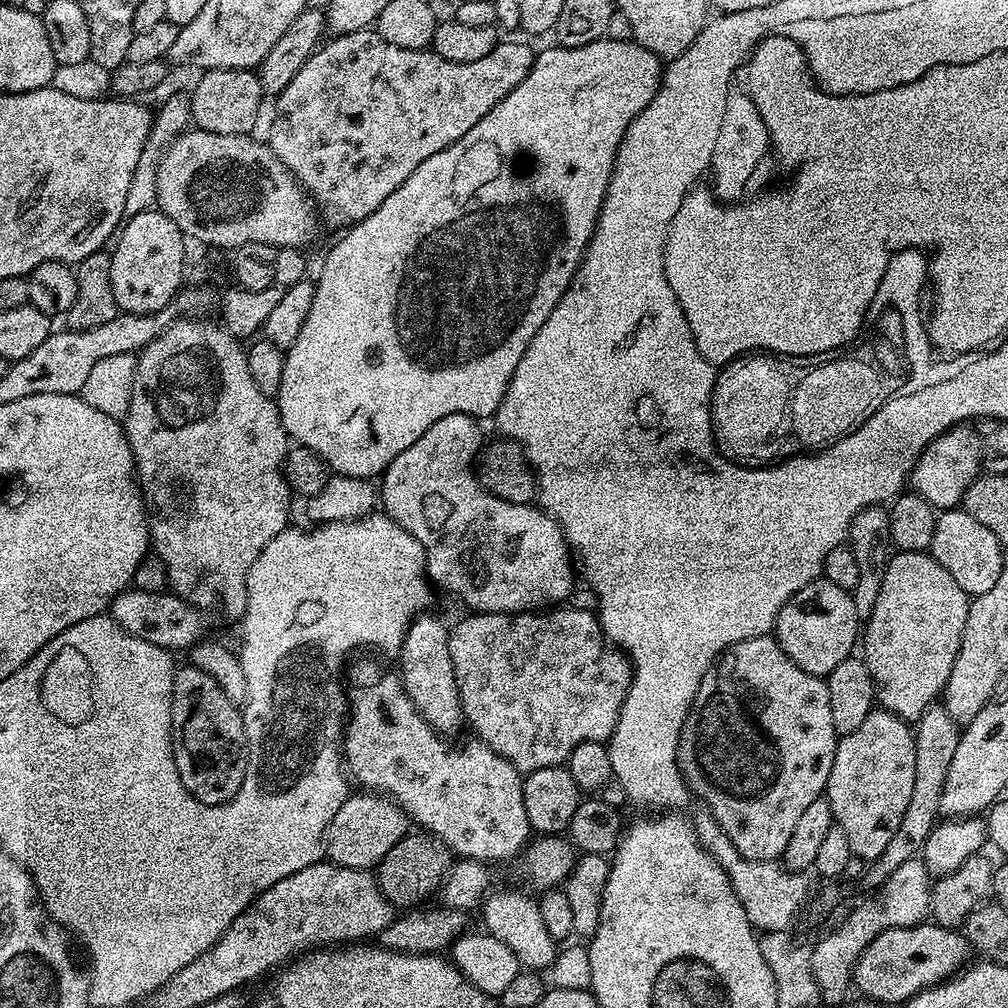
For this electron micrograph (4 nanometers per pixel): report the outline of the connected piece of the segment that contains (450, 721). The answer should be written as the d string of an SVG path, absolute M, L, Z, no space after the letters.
M421 614L408 625L408 633L404 635L404 641L398 653L400 668L398 675L400 683L403 684L406 694L410 698L412 705L422 714L422 718L433 728L435 732L449 734L456 732L461 727L465 727L466 721L464 711L460 705L460 695L458 694L458 682L454 674L454 660L450 658L450 646L448 645L449 625L443 624L436 616Z

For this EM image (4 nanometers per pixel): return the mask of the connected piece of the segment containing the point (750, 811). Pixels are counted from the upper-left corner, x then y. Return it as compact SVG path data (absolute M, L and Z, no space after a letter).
M775 635L755 636L737 644L731 644L713 660L712 665L706 670L696 691L694 702L688 711L684 729L680 731L680 750L676 753L676 763L680 766L680 775L688 783L688 791L703 807L707 808L709 814L718 822L718 826L722 826L722 830L726 832L726 838L734 842L742 858L776 862L783 857L786 842L790 842L790 834L794 834L794 825L798 822L798 817L808 809L810 802L819 800L824 795L824 787L830 778L830 766L834 766L837 739L834 718L830 718L830 690L827 679L810 674L797 666L782 650Z

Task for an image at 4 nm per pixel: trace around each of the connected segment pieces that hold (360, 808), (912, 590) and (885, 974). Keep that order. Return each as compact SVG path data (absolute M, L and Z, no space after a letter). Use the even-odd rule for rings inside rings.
M360 790L349 795L342 806L338 806L338 814L330 822L328 831L324 834L324 846L329 861L347 868L375 869L386 854L401 840L409 835L410 821L399 804L386 796L367 790Z
M897 551L882 571L884 577L882 590L878 590L878 602L874 602L874 610L862 628L862 659L870 672L875 703L898 718L915 722L926 709L941 699L950 670L954 670L962 630L966 630L970 597L928 552Z
M935 922L888 929L862 950L855 965L854 988L861 992L861 997L877 1005L900 1006L910 997L918 995L923 988L934 988L952 979L969 960L970 949L963 931L944 928Z

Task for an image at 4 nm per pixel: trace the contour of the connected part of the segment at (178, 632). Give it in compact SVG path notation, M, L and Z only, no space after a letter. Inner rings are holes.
M129 586L113 598L110 615L114 623L122 626L122 630L134 634L134 638L154 642L154 646L158 646L162 650L168 650L168 648L191 649L192 645L205 635L205 617L191 604L186 603L183 598L168 590L147 592Z

